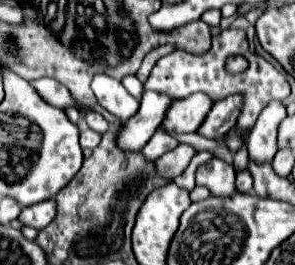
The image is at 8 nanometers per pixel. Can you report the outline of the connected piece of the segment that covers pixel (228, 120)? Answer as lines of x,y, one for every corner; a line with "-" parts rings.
232,94
232,98
218,100
212,106
210,114
206,116
204,124
198,128
198,134
214,140
224,138
224,134
228,134
236,126
236,118
240,116
240,110
242,110
240,94

